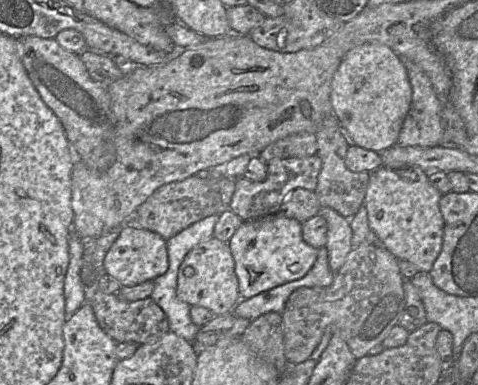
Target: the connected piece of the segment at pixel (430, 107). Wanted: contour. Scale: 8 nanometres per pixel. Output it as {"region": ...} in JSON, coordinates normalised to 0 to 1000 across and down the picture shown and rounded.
{"region":[[[843,153],[843,166],[854,187],[862,229],[862,260],[828,374],[874,382],[952,382],[941,369],[941,345],[937,335],[929,332],[929,317],[923,306],[929,273],[918,262],[897,200],[868,164]]]}

